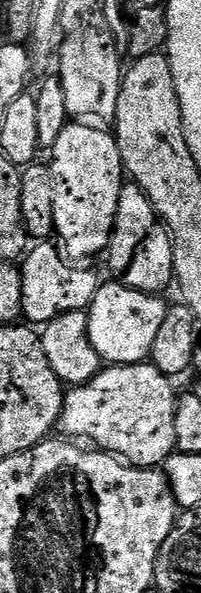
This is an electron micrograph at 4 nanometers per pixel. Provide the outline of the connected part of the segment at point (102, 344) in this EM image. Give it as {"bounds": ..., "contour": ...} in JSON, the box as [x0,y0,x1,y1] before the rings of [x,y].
{"bounds":[86,281,169,367],"contour":[[[115,281],[101,282],[86,312],[90,345],[97,351],[100,360],[117,367],[145,362],[154,349],[162,321],[166,321],[169,304],[162,300]]]}

